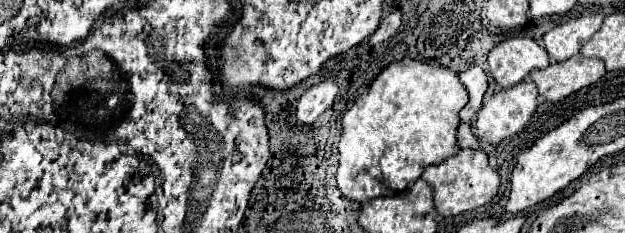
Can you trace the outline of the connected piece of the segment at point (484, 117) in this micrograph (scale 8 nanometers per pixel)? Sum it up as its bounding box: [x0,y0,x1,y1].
[477,80,537,144]

